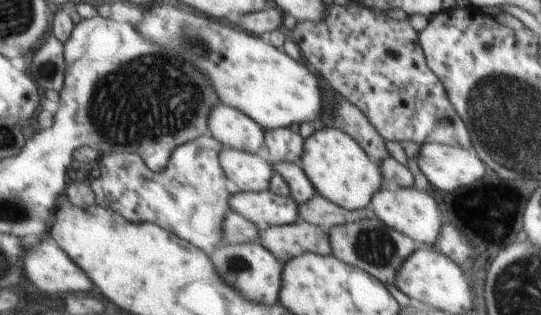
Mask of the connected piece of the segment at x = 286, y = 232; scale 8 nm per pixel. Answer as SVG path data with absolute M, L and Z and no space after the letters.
M302 220L289 225L258 229L256 242L272 252L282 264L304 253L332 254L326 231Z

